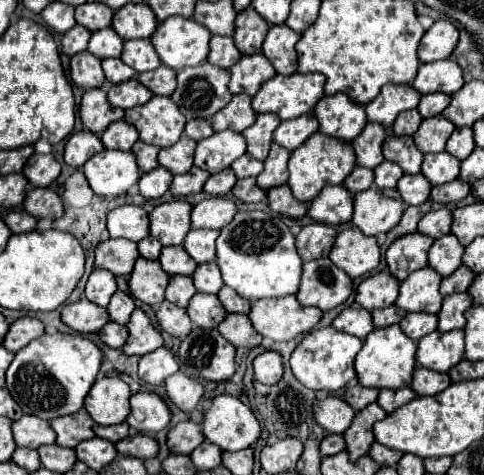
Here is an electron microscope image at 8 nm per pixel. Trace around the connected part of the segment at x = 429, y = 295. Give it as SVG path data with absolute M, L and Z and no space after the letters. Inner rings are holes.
M430 266L412 272L400 286L400 296L396 300L396 306L404 308L406 312L436 314L438 308L442 306L440 280L442 276L432 272Z

